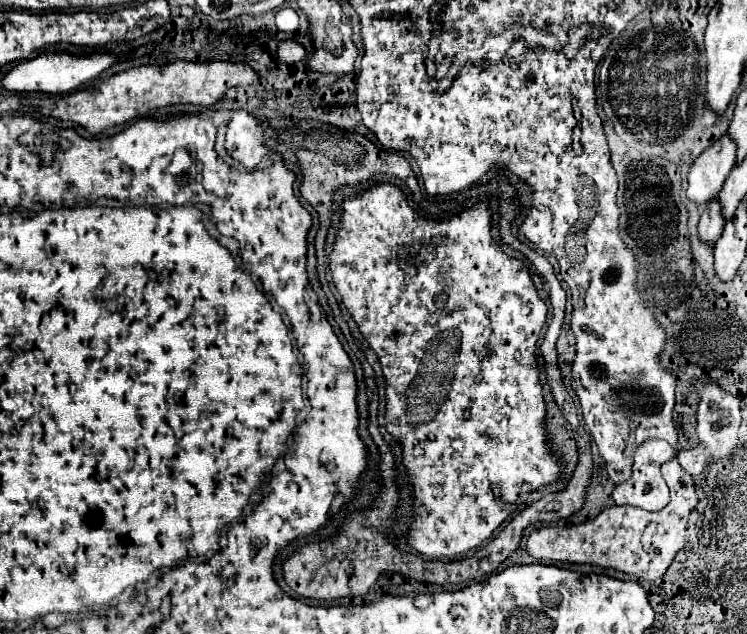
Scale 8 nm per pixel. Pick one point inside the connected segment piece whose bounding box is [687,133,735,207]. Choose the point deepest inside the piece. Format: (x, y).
(708, 173)

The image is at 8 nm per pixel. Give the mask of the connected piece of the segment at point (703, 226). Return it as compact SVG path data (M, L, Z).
M715 197L715 201L711 201L711 205L705 207L703 215L701 215L701 221L699 221L699 235L703 241L707 241L709 245L713 245L719 235L721 235L721 229L723 229L723 217L719 217L719 197Z

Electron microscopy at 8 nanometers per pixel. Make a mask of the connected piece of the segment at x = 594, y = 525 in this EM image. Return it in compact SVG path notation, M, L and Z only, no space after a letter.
M671 459L663 465L663 477L671 489L669 505L659 513L647 513L639 507L621 505L597 515L593 521L571 527L545 527L533 531L527 541L527 551L537 559L551 559L561 563L589 563L603 569L615 569L637 579L657 581L665 575L675 555L685 549L689 513L699 503L693 477Z

